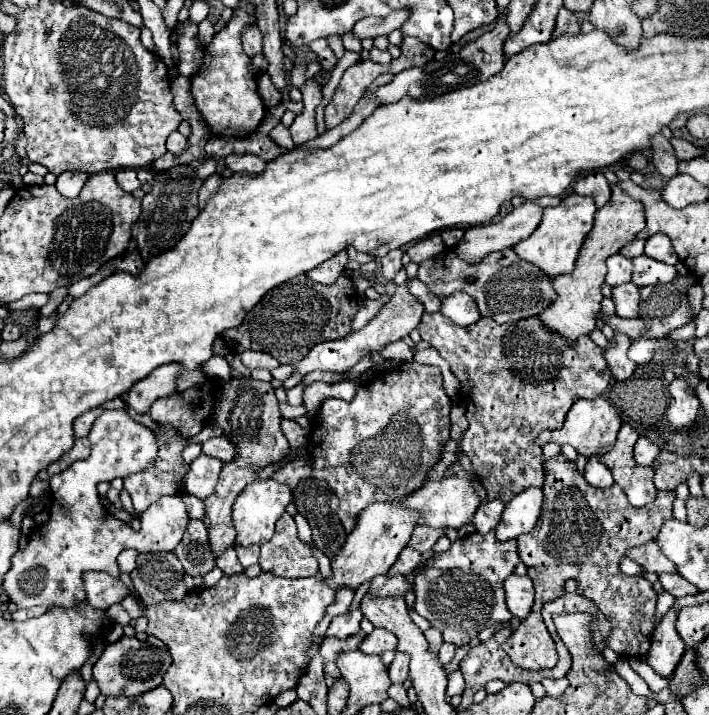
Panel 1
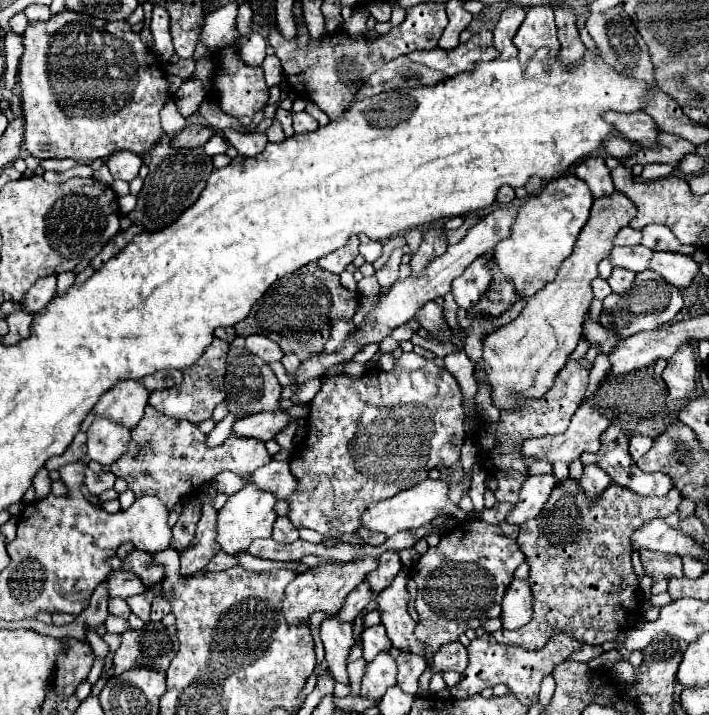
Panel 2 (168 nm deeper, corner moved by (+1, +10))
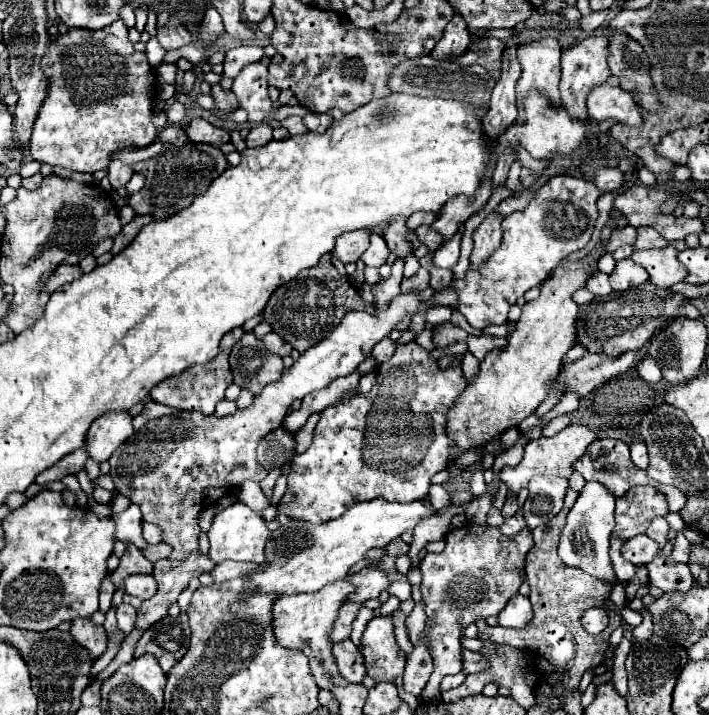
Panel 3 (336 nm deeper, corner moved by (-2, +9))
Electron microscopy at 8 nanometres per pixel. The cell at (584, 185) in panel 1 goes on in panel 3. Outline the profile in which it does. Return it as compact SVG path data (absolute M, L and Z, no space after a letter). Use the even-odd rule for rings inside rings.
M597 167L595 175L593 175L593 183L597 185L597 189L601 193L609 193L609 191L621 187L623 173L619 169L613 169L613 167Z

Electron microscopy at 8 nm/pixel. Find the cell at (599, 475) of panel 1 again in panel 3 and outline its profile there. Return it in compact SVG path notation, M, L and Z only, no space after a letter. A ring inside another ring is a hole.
M587 481L583 491L579 493L575 505L571 507L571 511L567 515L567 525L561 533L559 557L563 559L565 565L589 571L589 575L593 575L597 579L617 583L617 577L613 573L611 559L609 559L609 537L615 527L613 511L615 511L615 497L601 483Z

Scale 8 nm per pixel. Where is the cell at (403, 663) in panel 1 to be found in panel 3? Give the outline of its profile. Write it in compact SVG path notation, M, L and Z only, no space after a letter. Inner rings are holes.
M419 641L413 651L407 655L407 665L403 673L403 689L413 695L421 695L429 675L433 671L433 661L429 651L425 651L425 645Z

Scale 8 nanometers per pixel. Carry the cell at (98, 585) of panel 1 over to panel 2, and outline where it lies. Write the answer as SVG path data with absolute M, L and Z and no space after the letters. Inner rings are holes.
M122 570L112 572L108 576L108 588L110 588L112 598L116 598L116 596L118 598L130 598L130 596L146 592L144 582L134 572L122 572Z

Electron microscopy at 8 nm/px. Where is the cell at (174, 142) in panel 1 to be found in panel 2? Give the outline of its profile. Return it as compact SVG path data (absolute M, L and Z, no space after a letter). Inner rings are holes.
M170 100L170 102L166 104L166 108L162 110L160 118L162 118L162 130L164 130L168 136L174 136L176 132L180 132L180 130L186 126L186 118L178 112L174 100Z

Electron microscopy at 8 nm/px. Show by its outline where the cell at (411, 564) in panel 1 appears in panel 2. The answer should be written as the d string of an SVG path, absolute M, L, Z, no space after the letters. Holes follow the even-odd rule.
M386 550L384 554L376 556L376 560L378 560L378 568L366 576L366 582L370 582L372 592L380 594L396 578L396 574L402 568L402 562L394 550Z

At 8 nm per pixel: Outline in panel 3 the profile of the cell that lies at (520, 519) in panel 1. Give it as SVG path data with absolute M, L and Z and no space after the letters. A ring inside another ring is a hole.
M533 477L529 481L529 497L523 505L523 519L529 529L547 523L563 509L563 497L567 491L567 479L561 477Z

